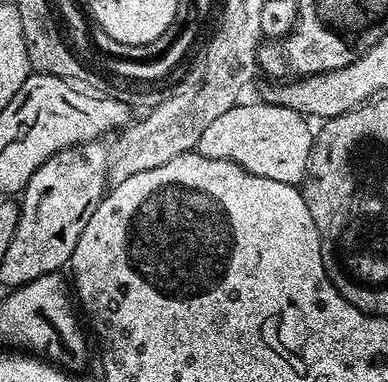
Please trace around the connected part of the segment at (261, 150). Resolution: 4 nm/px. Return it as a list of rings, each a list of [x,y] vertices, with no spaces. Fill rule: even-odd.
[[[238,103],[219,119],[212,120],[200,136],[196,152],[207,159],[227,159],[251,171],[251,175],[263,175],[263,179],[300,186],[309,172],[314,130],[309,130],[306,114],[282,105],[260,104]]]

